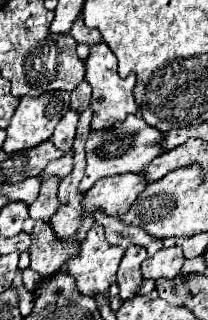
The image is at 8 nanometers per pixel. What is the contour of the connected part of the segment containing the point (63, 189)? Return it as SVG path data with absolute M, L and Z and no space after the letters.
M87 106L83 110L83 114L79 116L79 124L77 124L77 136L75 136L75 144L73 144L73 170L61 180L57 198L61 200L61 208L57 210L57 214L51 220L53 230L57 232L59 238L73 238L77 242L81 242L87 234L87 230L95 224L95 220L91 218L91 214L83 214L81 210L81 198L85 194L79 192L79 182L83 178L83 170L85 170L85 140L91 132L91 106Z

